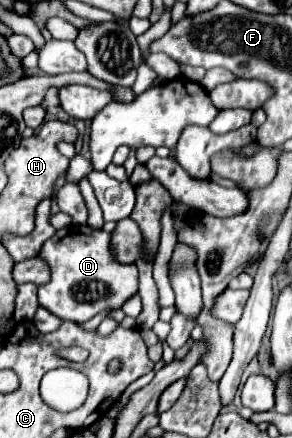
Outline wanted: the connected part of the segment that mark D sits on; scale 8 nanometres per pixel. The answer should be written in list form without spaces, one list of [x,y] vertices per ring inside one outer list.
[[[71,224],[71,226],[57,230],[49,240],[43,242],[43,246],[39,250],[39,258],[49,266],[49,272],[51,272],[51,282],[37,288],[37,300],[43,308],[47,308],[51,314],[55,314],[61,320],[71,320],[71,322],[83,324],[109,306],[121,308],[123,300],[127,300],[127,296],[133,296],[137,292],[137,266],[135,264],[119,264],[111,258],[109,248],[107,248],[109,236],[111,234],[105,230]]]

